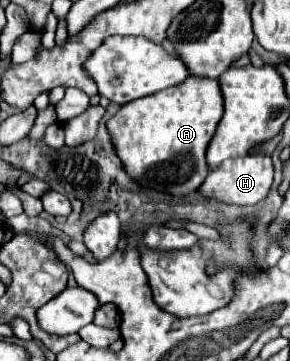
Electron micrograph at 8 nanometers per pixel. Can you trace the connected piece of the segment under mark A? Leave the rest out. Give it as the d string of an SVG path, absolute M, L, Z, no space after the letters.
M189 76L183 84L121 106L117 114L107 120L107 130L115 144L115 154L119 154L123 170L131 180L141 182L143 188L183 198L193 194L209 174L205 150L221 114L223 98L217 80Z

